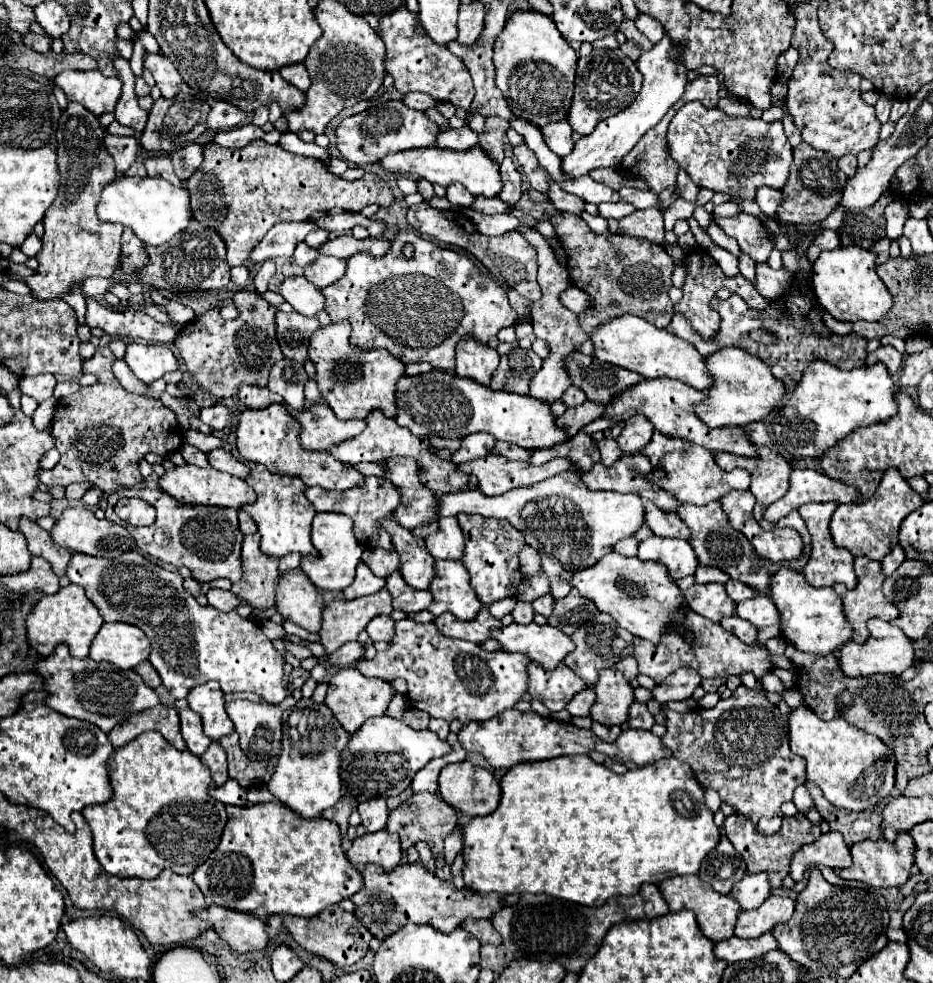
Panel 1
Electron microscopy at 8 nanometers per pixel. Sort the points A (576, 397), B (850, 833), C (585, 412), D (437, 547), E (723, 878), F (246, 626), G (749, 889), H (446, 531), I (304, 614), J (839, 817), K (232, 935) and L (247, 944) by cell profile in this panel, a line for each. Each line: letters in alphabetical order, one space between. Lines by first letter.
A
B J
C
D H
E
F
G
I
K L

